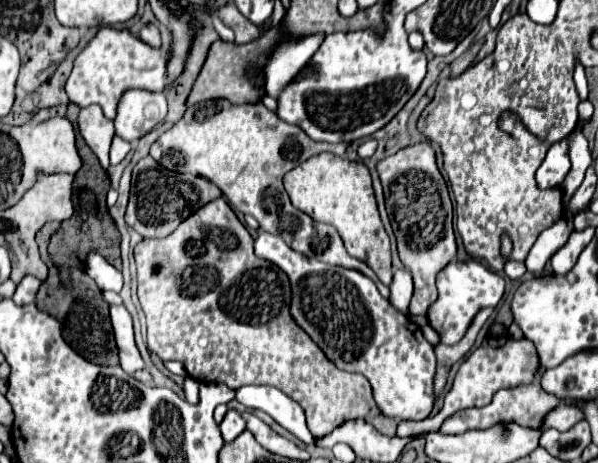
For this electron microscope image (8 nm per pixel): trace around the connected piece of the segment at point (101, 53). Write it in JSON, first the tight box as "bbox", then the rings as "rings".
{"bbox":[65,27,165,119],"rings":[[[101,27],[97,35],[75,57],[71,75],[65,83],[65,91],[69,101],[77,103],[79,107],[99,105],[105,117],[113,119],[123,91],[127,89],[163,91],[163,85],[165,85],[163,69],[165,69],[165,61],[159,49],[143,43],[139,37],[131,35],[127,29]]]}

